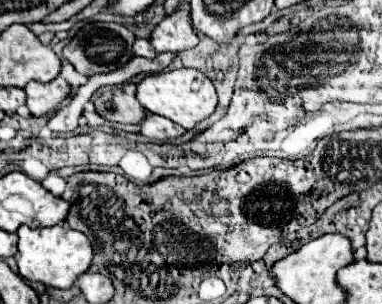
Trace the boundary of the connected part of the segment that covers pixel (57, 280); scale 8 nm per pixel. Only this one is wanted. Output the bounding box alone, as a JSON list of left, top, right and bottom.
[17,224,93,288]

